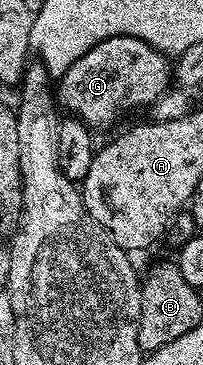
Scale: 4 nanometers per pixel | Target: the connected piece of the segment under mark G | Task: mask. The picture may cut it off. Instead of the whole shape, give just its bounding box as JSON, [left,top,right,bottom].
[56,35,172,129]

